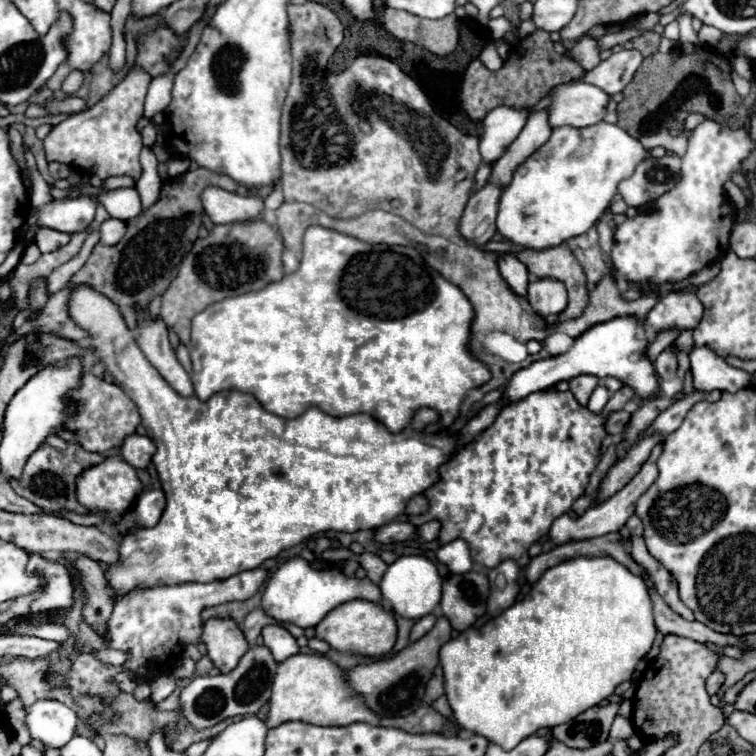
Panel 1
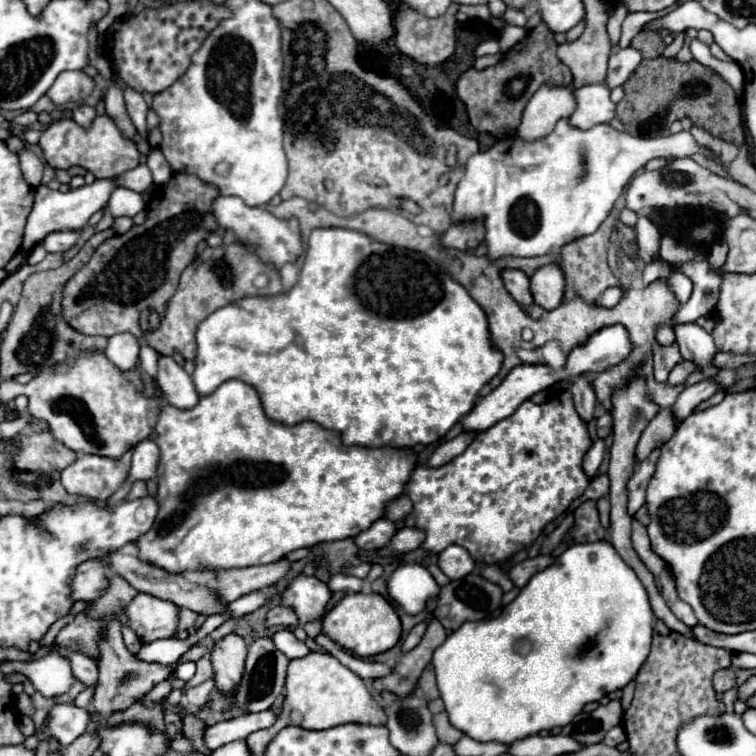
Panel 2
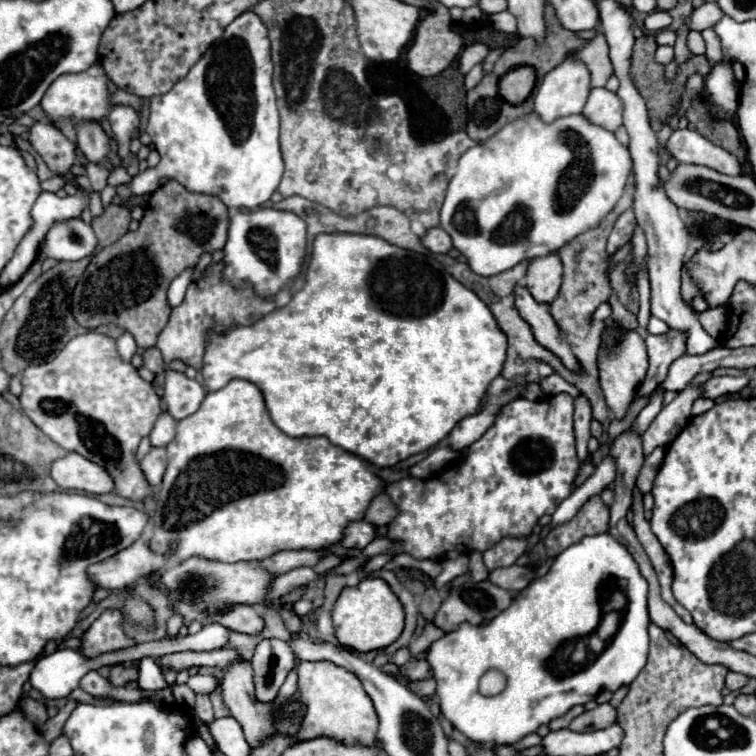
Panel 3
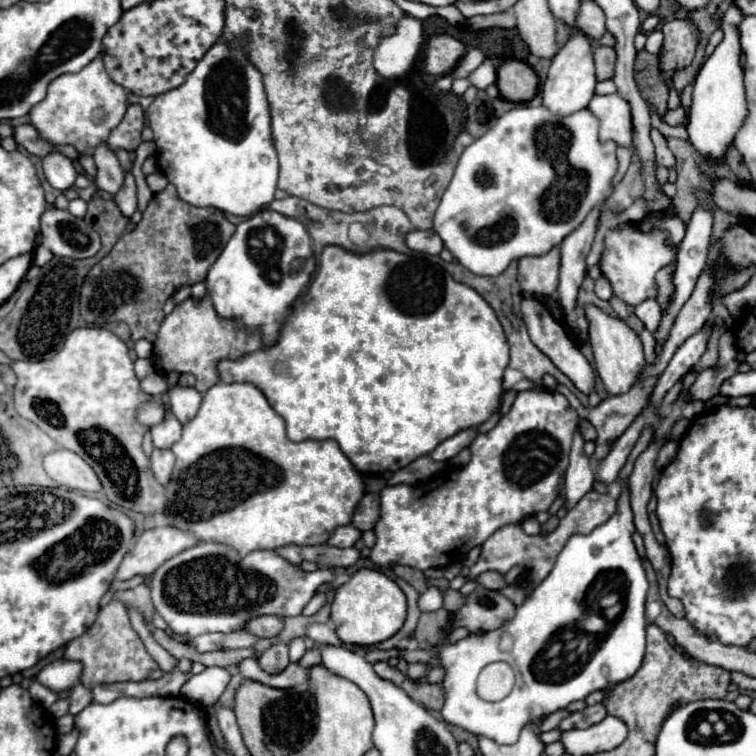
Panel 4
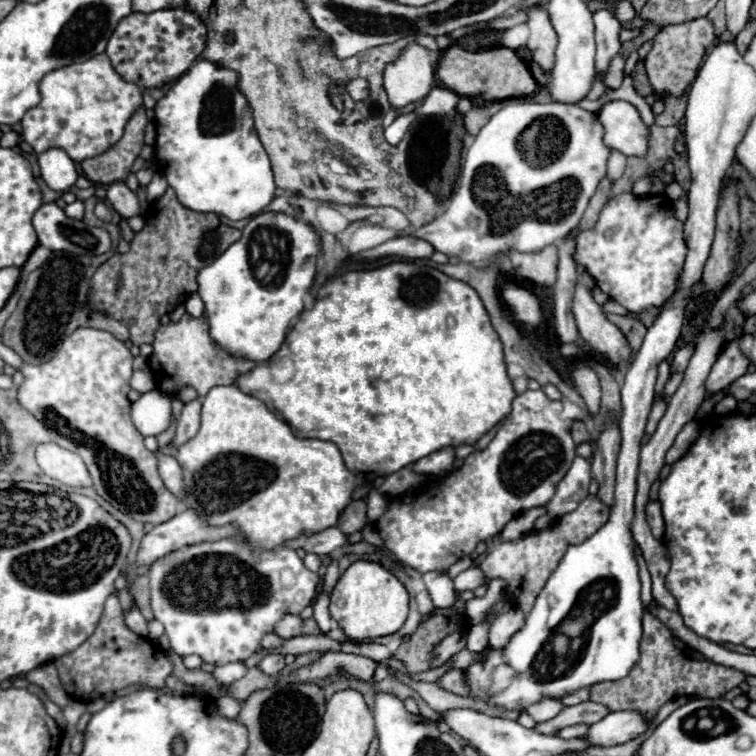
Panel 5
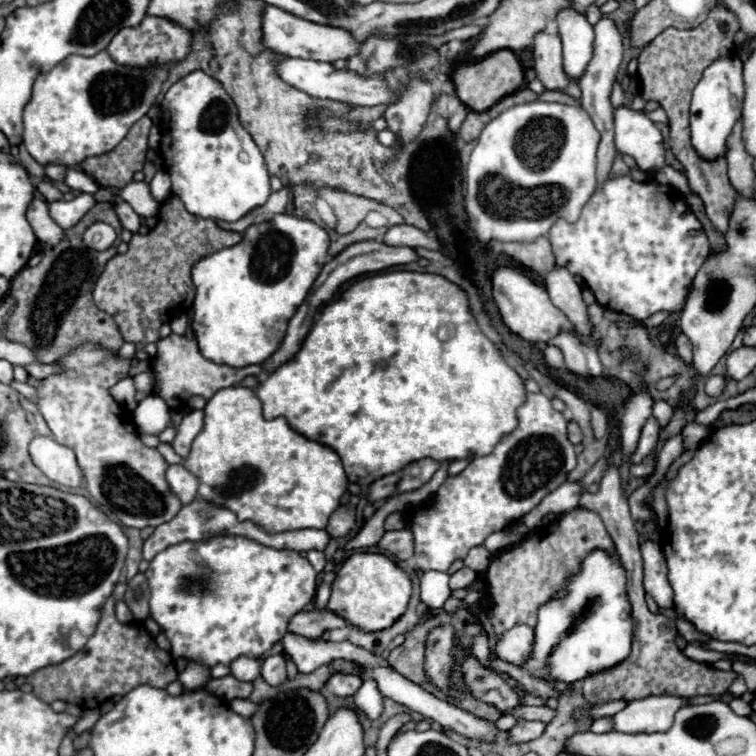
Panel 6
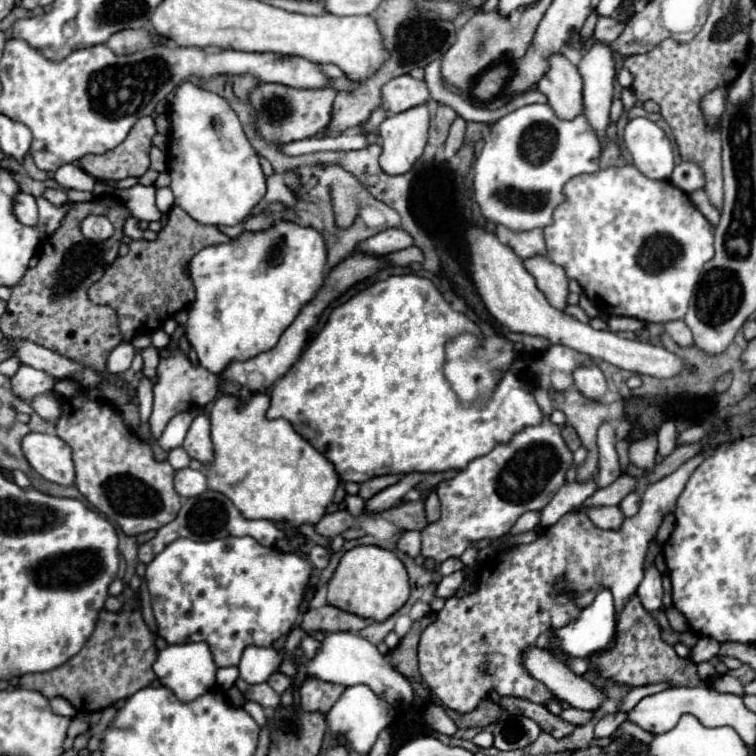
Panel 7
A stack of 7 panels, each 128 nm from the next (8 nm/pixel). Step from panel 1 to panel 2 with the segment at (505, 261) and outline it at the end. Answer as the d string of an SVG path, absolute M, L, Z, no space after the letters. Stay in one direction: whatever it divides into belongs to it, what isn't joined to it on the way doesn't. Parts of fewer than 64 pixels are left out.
M504 270L504 272L502 272L502 278L504 278L506 290L512 294L512 298L514 298L524 310L530 310L530 308L534 306L534 300L532 300L528 276L526 276L524 272L520 272L520 270Z

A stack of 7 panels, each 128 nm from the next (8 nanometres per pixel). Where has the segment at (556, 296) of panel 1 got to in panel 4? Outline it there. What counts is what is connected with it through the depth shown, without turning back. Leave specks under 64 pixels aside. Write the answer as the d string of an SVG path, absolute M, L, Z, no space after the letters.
M552 248L544 256L524 256L518 260L518 282L528 294L552 296L558 288L560 252Z

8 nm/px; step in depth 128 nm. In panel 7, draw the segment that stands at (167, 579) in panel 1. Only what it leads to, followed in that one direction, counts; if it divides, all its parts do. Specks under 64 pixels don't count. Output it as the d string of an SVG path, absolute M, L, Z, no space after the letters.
M254 394L244 408L238 408L236 398L232 396L218 396L214 400L208 412L212 424L214 462L212 466L204 468L210 490L228 496L244 518L286 520L286 524L292 528L298 528L302 524L316 524L320 516L324 516L326 506L332 502L340 478L334 466L316 448L312 448L310 442L306 442L298 432L294 432L292 424L288 424L282 418L278 420L266 418L268 404L270 404L268 394Z

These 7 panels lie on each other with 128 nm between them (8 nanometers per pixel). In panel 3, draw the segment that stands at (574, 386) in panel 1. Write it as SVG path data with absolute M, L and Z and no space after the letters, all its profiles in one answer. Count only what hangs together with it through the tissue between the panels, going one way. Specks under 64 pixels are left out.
M584 396L574 400L574 434L576 434L576 452L578 452L578 460L580 464L588 458L588 450L586 444L590 440L590 420L592 420L592 410L590 404Z

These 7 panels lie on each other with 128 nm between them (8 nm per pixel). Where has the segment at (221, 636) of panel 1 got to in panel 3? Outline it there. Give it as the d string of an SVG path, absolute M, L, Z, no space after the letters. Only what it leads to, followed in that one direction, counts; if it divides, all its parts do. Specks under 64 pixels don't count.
M242 660L240 664L232 664L232 668L228 668L226 676L220 680L220 688L222 688L222 696L224 696L224 702L226 702L228 710L230 710L230 714L244 728L246 742L252 748L260 746L262 742L266 742L274 734L286 734L290 738L298 738L306 708L296 698L288 698L278 710L274 710L274 702L256 700L256 696L254 696L254 670L252 670L250 662Z

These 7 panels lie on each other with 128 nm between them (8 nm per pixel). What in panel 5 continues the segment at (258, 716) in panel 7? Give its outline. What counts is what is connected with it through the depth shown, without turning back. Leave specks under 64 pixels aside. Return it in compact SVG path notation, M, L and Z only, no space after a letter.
M220 696L216 700L216 706L220 708L220 714L228 716L228 718L236 718L240 714L240 710L242 710L242 704L232 696Z

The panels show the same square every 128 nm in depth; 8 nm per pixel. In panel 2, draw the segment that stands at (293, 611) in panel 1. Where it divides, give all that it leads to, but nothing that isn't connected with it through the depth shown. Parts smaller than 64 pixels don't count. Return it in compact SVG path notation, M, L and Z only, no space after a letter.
M296 576L296 580L282 592L282 604L288 604L298 614L300 624L322 618L324 606L332 592L314 576Z

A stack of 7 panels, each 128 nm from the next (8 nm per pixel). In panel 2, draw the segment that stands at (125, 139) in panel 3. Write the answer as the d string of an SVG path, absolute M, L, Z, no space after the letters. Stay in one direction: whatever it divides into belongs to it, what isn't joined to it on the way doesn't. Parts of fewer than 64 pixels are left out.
M110 88L106 98L106 114L116 122L116 126L120 128L120 134L124 138L134 138L136 134L136 126L132 122L132 118L128 116L128 110L126 110L126 104L124 104L124 96L122 96L122 90L120 88Z

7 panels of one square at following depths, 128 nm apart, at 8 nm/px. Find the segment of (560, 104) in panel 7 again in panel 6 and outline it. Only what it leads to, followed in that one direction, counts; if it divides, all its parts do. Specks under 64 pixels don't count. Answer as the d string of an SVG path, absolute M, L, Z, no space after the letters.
M540 32L540 36L536 36L532 44L532 52L534 52L534 70L544 88L566 92L566 88L574 80L570 80L570 76L564 72L560 38L548 32Z

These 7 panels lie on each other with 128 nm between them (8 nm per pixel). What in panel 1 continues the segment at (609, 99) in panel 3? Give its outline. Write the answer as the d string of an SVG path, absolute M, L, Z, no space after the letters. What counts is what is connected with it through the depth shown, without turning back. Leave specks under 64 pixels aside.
M560 84L552 90L550 104L550 124L584 128L598 124L606 116L608 94L592 84Z

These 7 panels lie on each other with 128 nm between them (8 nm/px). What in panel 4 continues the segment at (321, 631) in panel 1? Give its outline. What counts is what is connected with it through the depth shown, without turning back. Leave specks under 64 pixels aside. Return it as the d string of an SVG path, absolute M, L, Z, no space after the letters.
M360 568L342 584L332 600L332 622L344 644L370 646L394 636L406 620L406 596L394 580L374 568Z

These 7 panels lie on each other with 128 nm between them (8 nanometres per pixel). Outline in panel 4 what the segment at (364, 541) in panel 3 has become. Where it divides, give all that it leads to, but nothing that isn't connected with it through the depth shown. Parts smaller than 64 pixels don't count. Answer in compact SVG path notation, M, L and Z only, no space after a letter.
M350 524L346 526L340 526L332 532L332 536L328 538L328 546L336 546L336 548L348 548L348 546L354 546L354 542L360 538L362 534L356 532L356 528L352 528Z

